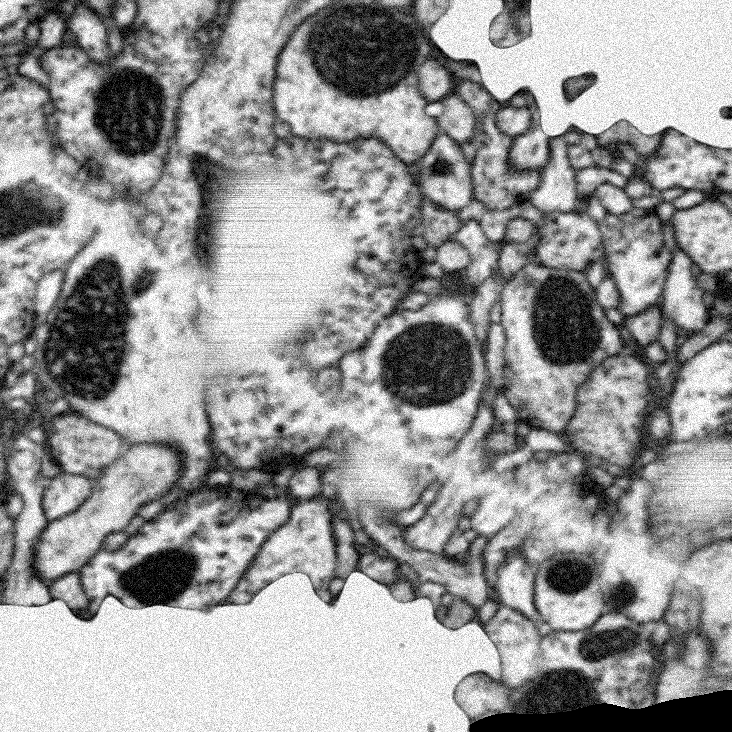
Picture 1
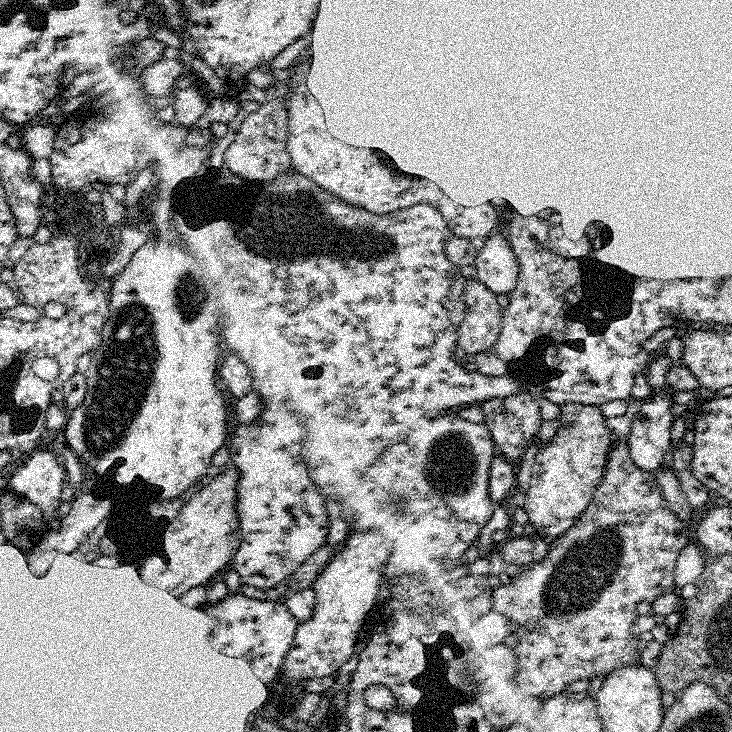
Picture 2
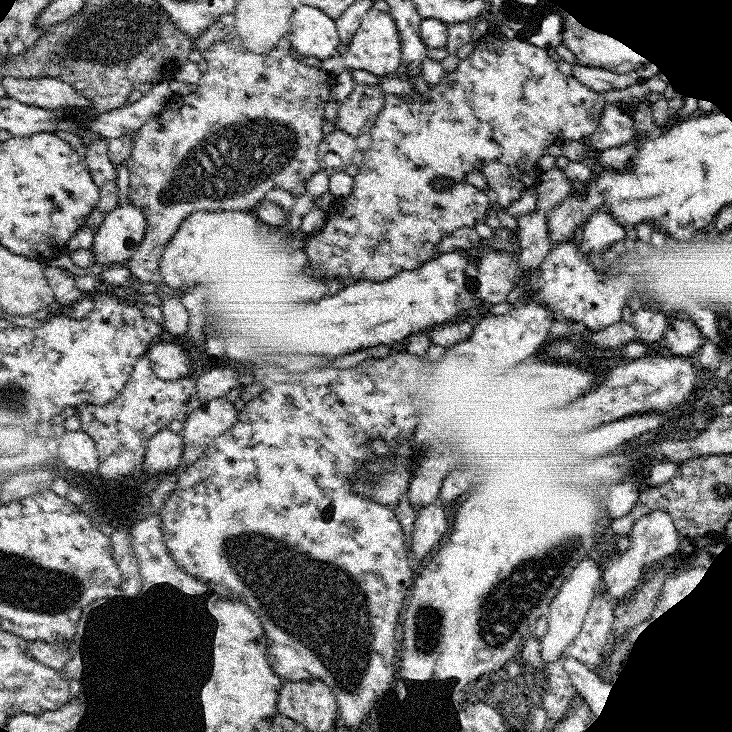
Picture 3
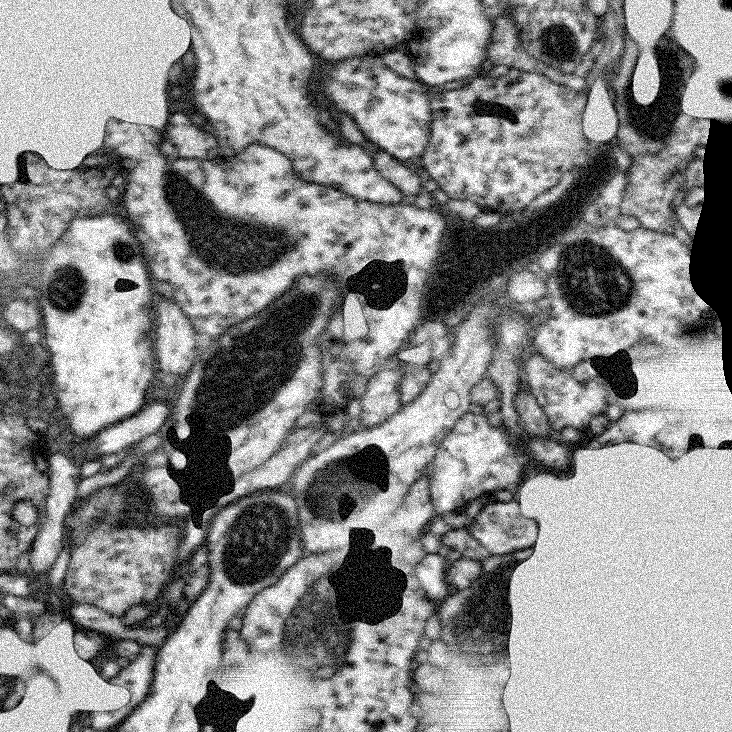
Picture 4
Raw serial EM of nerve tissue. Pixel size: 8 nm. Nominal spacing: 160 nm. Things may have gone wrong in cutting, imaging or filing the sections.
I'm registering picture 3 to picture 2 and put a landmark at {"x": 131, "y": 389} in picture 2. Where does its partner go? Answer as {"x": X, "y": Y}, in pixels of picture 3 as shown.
{"x": 535, "y": 557}

